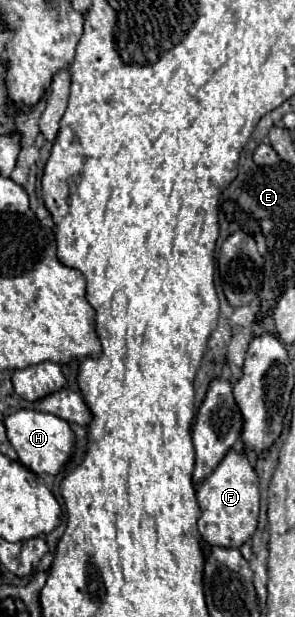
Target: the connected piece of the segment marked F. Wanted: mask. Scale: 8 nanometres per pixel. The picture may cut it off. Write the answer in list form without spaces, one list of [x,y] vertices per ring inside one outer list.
[[[229,451],[219,467],[197,485],[197,501],[201,507],[199,533],[209,545],[239,549],[257,529],[259,519],[259,487],[257,473],[241,451]]]

